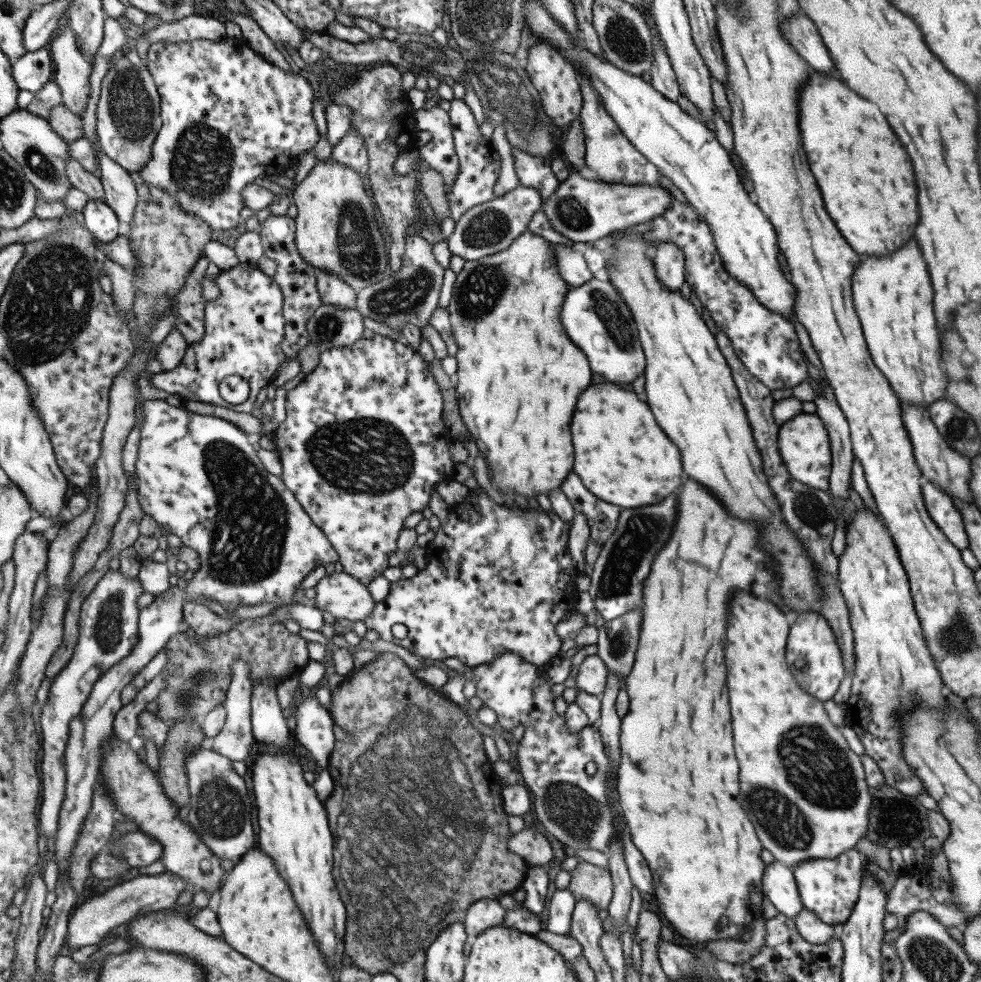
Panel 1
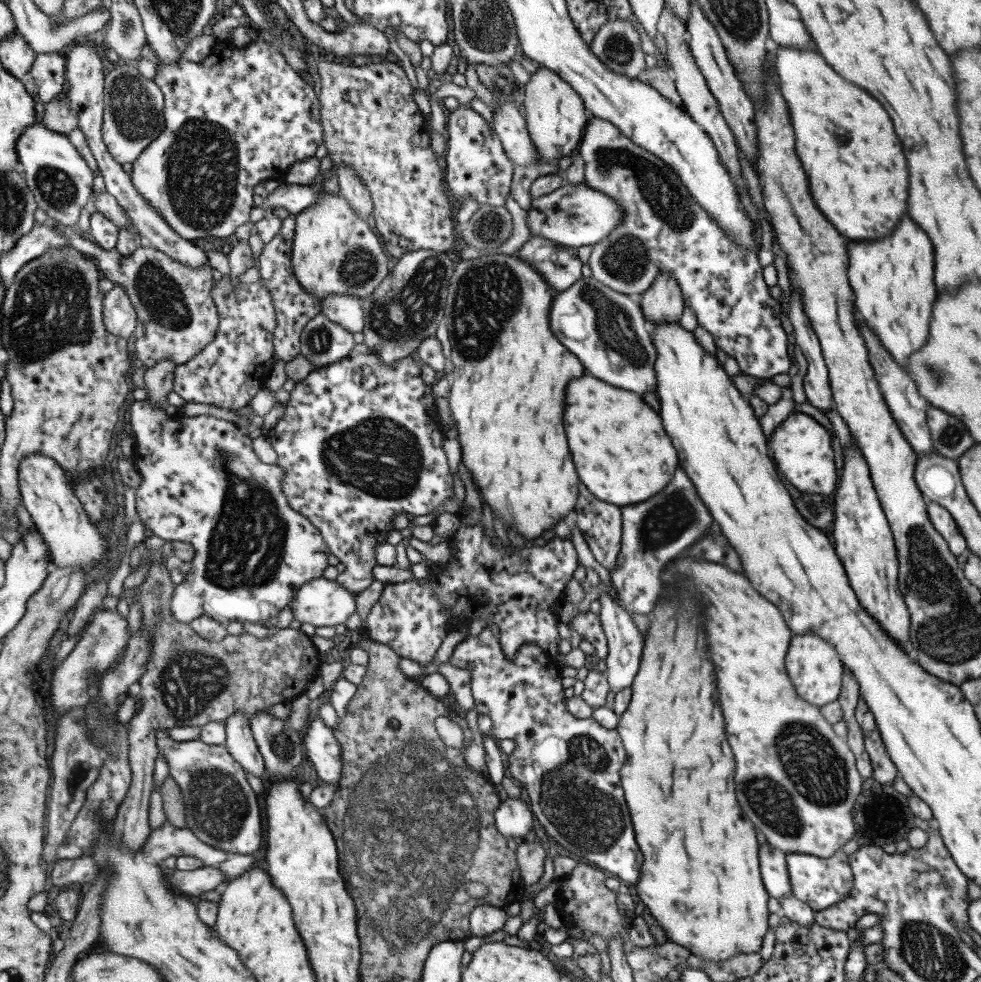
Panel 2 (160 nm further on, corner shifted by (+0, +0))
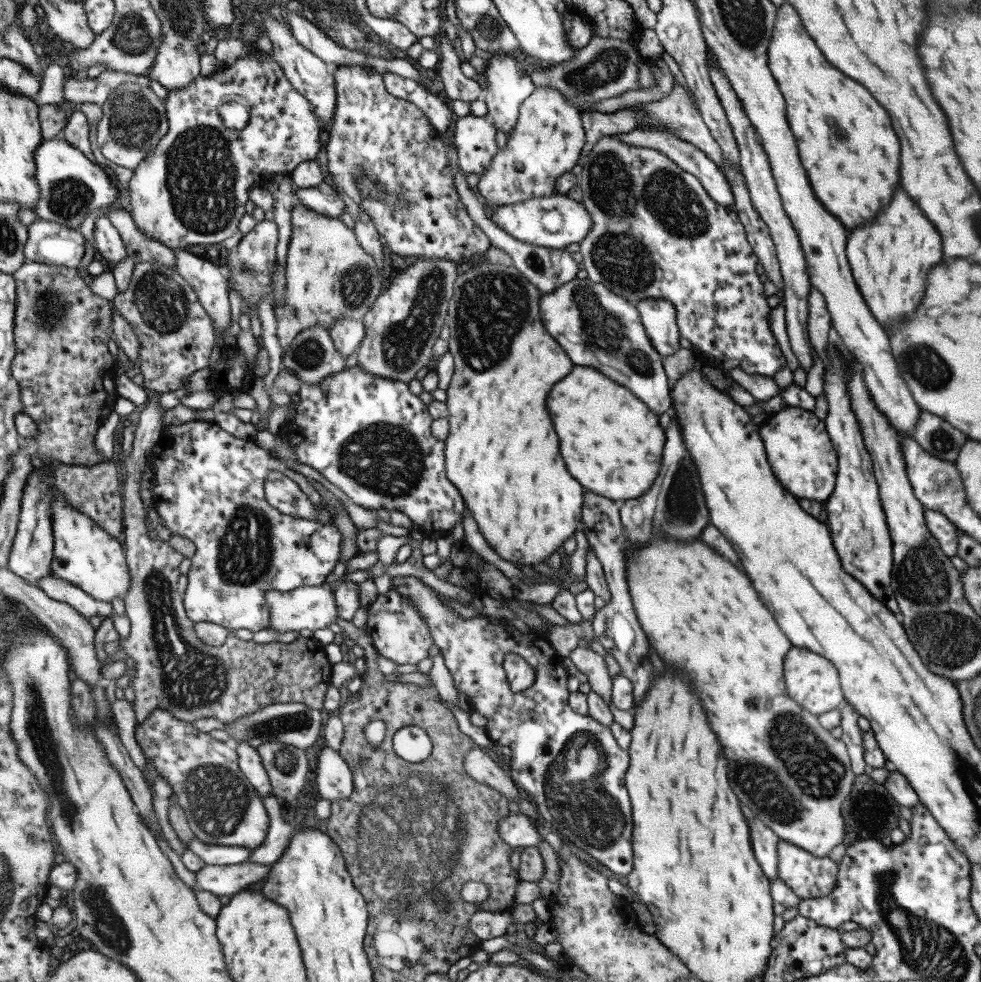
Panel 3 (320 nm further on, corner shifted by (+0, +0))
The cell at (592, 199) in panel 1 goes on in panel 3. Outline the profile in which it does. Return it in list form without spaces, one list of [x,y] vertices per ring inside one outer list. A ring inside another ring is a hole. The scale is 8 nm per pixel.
[[[563,194],[540,196],[520,203],[498,206],[493,210],[490,221],[519,242],[548,249],[563,249],[573,242],[581,242],[590,227],[590,218],[582,203]]]

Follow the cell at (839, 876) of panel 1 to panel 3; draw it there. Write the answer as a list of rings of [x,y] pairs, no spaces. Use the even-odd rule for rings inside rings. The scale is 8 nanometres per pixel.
[[[778,839],[777,877],[800,900],[823,898],[837,880],[837,864],[829,857],[816,857],[794,844]]]

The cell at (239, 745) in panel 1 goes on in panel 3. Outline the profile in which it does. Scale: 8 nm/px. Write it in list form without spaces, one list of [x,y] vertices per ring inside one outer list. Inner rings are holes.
[[[239,742],[234,745],[239,753],[239,764],[242,771],[250,779],[261,798],[272,794],[272,784],[268,769],[264,767],[260,752],[248,742]]]

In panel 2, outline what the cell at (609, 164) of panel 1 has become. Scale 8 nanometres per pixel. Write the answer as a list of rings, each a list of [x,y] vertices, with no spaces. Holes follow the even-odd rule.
[[[587,114],[576,152],[583,161],[587,188],[612,198],[622,212],[619,224],[605,238],[591,245],[586,262],[590,276],[615,292],[629,295],[647,290],[655,277],[664,272],[679,285],[684,306],[693,311],[696,326],[709,332],[717,350],[733,358],[743,374],[769,379],[775,374],[787,373],[793,364],[787,354],[787,334],[781,327],[778,301],[770,297],[768,287],[763,283],[757,252],[738,249],[660,158],[639,148],[610,122]]]

